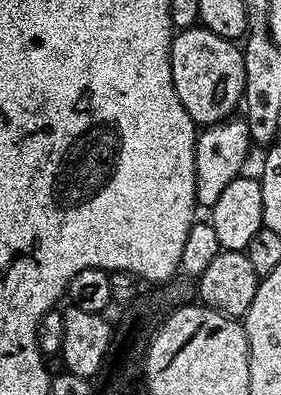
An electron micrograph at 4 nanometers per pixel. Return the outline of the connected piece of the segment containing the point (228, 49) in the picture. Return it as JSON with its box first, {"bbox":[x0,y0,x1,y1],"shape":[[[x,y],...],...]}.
{"bbox":[168,25,245,125],"shape":[[[200,25],[178,30],[173,37],[168,63],[175,81],[175,93],[183,101],[183,109],[198,125],[224,123],[242,106],[245,66],[242,48],[234,40],[224,39]]]}

